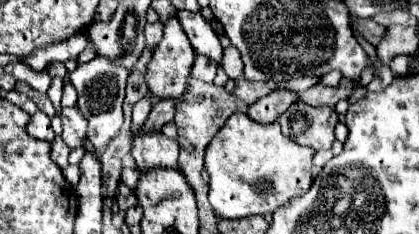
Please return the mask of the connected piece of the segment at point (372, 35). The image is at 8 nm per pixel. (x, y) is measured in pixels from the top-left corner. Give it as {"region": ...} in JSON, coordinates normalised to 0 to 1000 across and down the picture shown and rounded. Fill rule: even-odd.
{"region":[[[862,85],[862,94],[838,94],[842,103],[842,120],[852,128],[852,137],[862,137],[866,154],[871,154],[871,171],[876,179],[885,179],[890,197],[900,197],[905,179],[909,179],[909,162],[924,145],[924,120],[919,111],[905,111],[900,94],[890,94],[890,85]]]}

